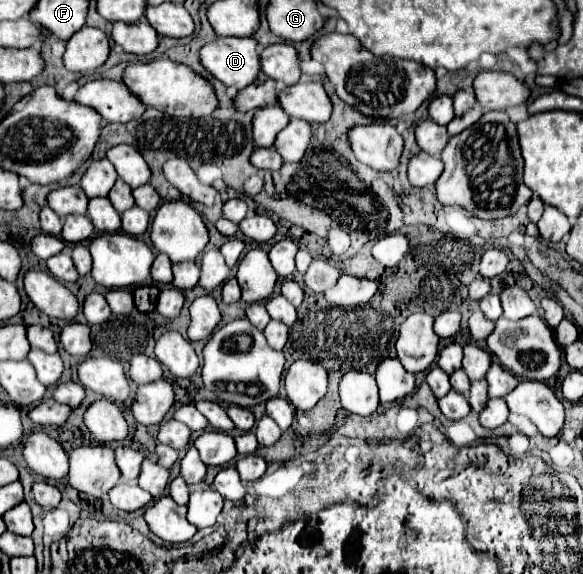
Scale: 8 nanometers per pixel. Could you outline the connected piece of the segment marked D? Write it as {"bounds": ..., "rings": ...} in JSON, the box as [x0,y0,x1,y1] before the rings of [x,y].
{"bounds":[201,38,261,90],"rings":[[[217,38],[201,48],[203,66],[227,88],[243,90],[261,74],[255,38]]]}

